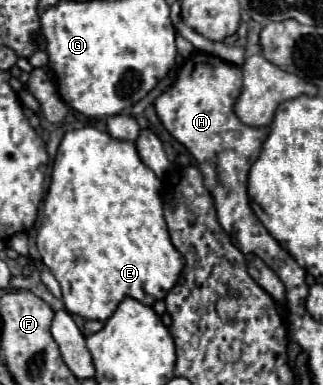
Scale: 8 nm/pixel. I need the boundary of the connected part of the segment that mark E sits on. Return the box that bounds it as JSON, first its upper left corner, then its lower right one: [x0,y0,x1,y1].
[37,124,185,321]

